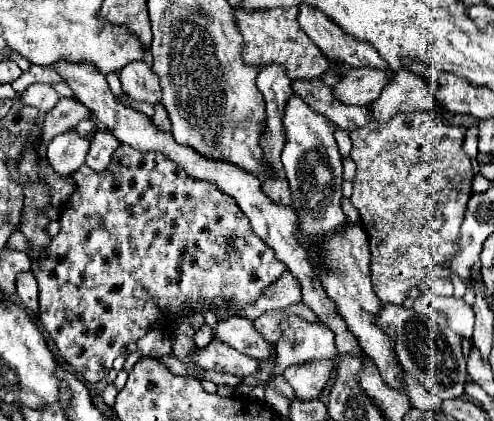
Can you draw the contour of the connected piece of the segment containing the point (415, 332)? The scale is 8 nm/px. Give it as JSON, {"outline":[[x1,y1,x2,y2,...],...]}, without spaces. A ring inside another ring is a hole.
{"outline":[[384,305,380,307,374,323,394,341,394,353,402,369,412,373,430,395,440,399,454,399,464,395,466,361,460,347,462,339,448,327,444,315,426,317,402,305]]}

